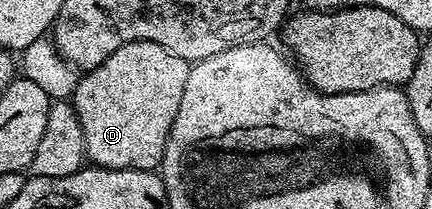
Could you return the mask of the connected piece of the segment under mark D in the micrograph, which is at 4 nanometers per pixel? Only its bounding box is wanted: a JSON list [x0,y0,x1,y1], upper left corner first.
[70,42,190,170]

